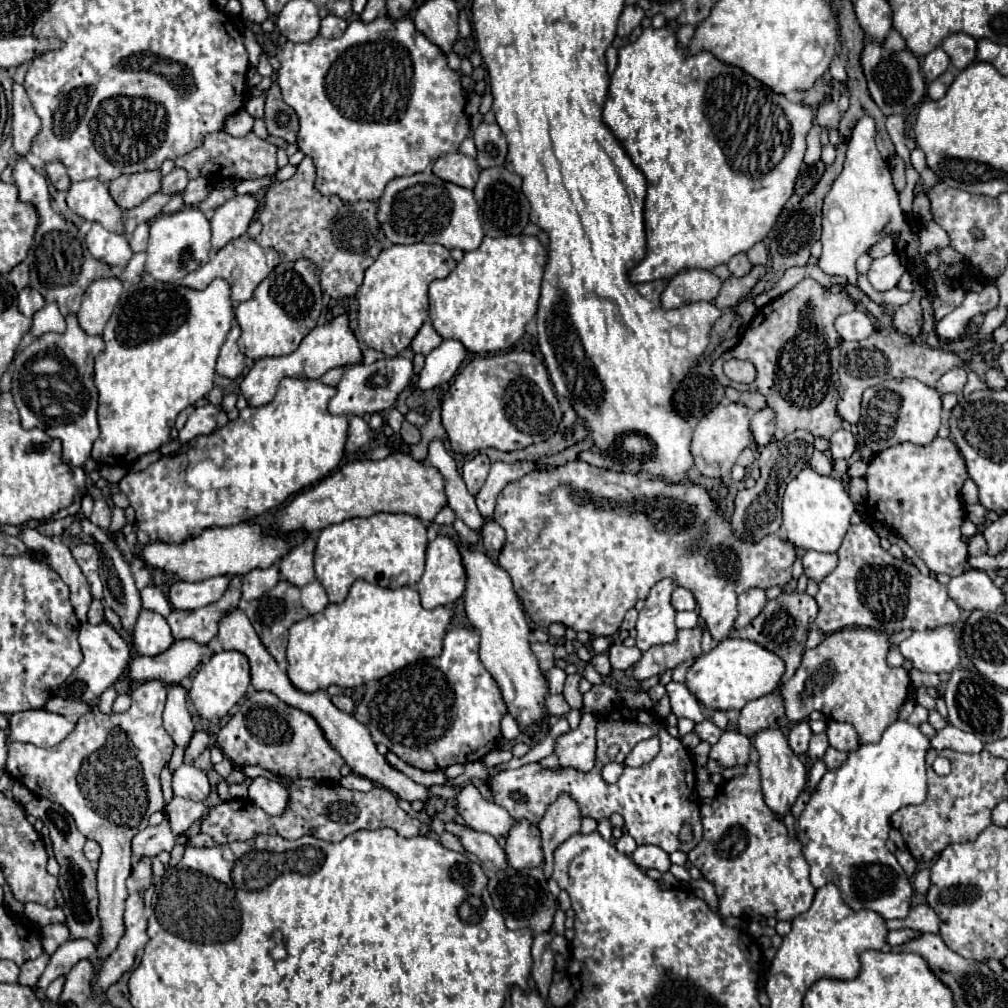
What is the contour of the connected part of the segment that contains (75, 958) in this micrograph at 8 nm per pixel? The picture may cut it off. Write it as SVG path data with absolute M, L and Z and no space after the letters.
M79 938L79 940L69 940L65 944L61 944L57 948L55 954L51 954L51 962L47 966L47 970L43 972L43 976L39 978L37 982L37 990L43 990L49 986L49 982L53 982L57 976L61 974L69 974L69 970L83 958L93 958L97 952L97 948L85 940L85 938Z

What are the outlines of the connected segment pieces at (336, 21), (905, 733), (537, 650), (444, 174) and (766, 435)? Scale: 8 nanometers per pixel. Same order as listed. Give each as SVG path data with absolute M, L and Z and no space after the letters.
M325 16L321 20L321 30L319 34L323 38L339 38L347 28L347 22L343 18L337 18L337 16Z
M897 720L883 732L883 738L875 744L863 744L849 752L847 760L821 778L811 798L797 818L797 836L803 846L803 856L811 866L811 884L821 888L825 884L835 884L841 892L843 902L851 910L873 910L885 920L905 918L911 910L913 884L897 858L885 848L887 834L891 828L891 816L909 804L921 804L927 796L927 776L925 776L925 752L929 750L929 738L921 730L905 720Z
M533 642L531 644L531 650L533 650L533 654L539 660L541 672L545 674L553 666L553 646L551 644L541 644L541 642Z
M461 152L443 154L433 164L433 174L437 174L441 180L453 182L463 188L473 188L479 178L479 172L481 170L477 168L475 160Z
M769 408L753 414L751 432L753 432L757 446L767 446L771 442L773 432L775 432L775 424L773 424L773 412Z

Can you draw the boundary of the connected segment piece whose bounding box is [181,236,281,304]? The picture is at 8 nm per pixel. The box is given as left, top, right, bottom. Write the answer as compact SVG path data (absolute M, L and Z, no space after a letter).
M241 236L233 242L229 242L225 248L221 248L205 266L201 266L199 270L187 274L181 284L187 286L187 288L193 288L193 290L203 290L205 286L209 286L211 280L215 278L223 278L229 286L231 286L231 302L239 304L239 302L245 302L253 296L253 290L259 286L259 282L263 278L269 276L269 272L279 264L279 254L275 250L269 250L269 248L263 248L259 246L255 240L249 240L247 236Z

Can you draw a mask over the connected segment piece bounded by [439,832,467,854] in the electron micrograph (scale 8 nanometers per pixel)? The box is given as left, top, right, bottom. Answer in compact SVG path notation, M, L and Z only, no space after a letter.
M443 832L439 840L441 840L441 844L443 844L445 848L449 848L449 850L453 850L453 852L459 852L459 854L467 854L467 852L465 852L465 848L461 846L461 842L459 842L459 840L457 840L453 834Z

